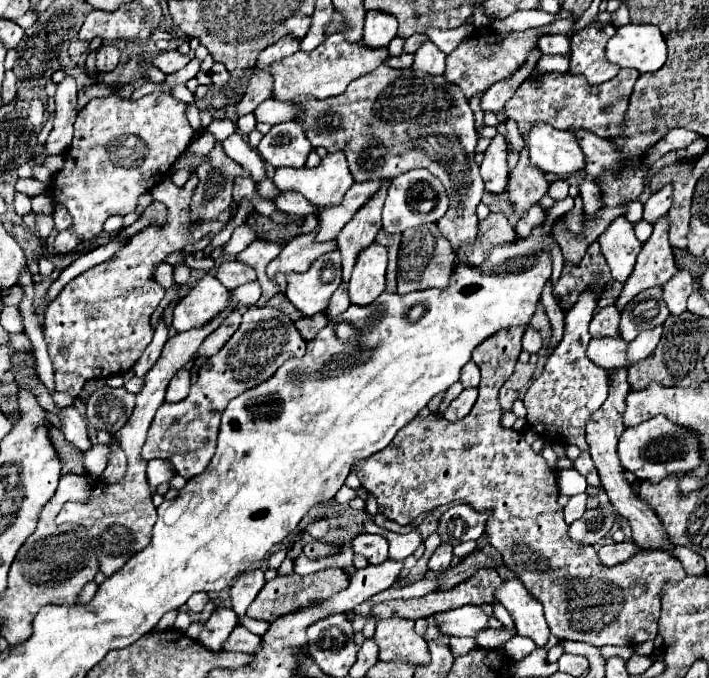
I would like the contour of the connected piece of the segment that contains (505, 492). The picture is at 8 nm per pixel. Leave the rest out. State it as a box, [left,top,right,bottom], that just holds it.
[351,327,685,647]

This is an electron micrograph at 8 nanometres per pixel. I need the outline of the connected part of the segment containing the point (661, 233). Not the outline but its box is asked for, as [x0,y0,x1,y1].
[615,217,677,311]

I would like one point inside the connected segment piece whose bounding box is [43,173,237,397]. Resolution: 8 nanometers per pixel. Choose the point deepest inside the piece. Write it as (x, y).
(98, 326)

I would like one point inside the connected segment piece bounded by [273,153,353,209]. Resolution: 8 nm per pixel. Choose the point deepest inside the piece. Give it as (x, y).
(324, 186)

